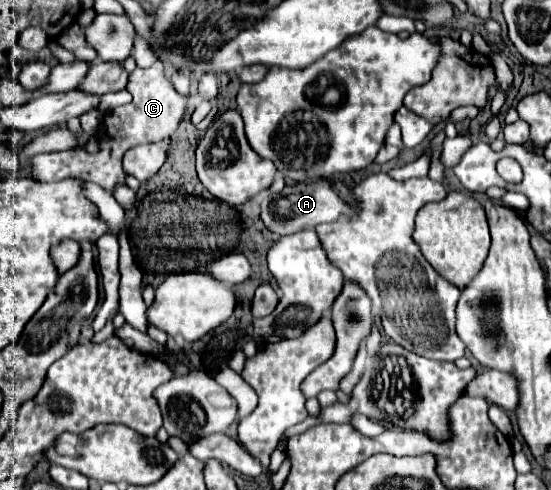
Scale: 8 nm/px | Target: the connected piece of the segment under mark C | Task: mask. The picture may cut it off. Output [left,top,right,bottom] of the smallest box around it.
[28,66,186,194]

